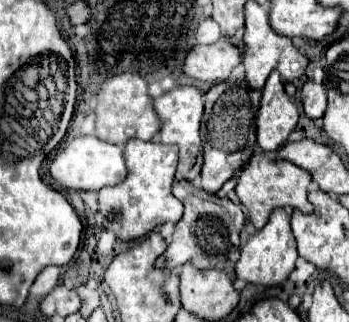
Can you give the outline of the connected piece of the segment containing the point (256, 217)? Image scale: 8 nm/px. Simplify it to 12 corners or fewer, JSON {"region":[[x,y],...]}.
{"region":[[257,153],[235,191],[261,229],[275,207],[313,211],[313,177]]}

